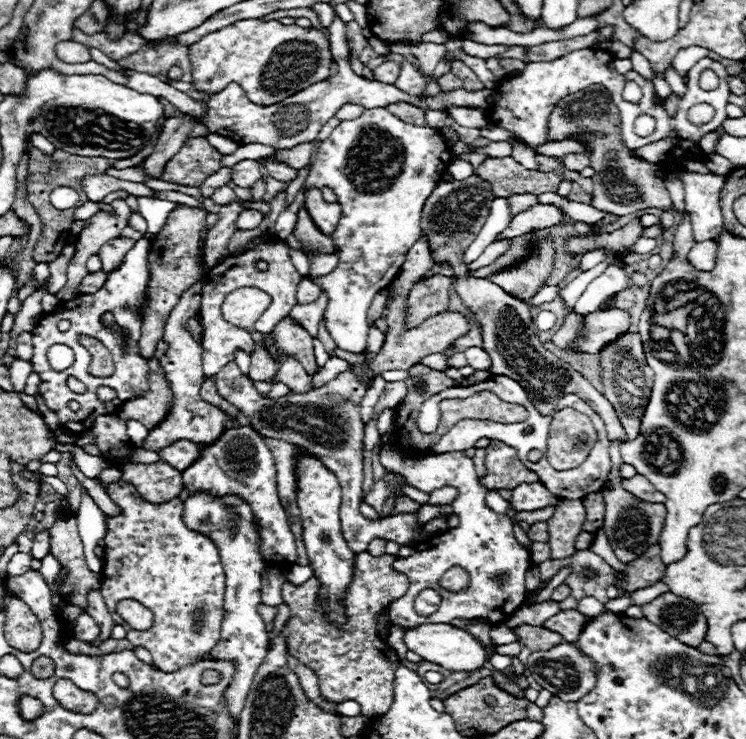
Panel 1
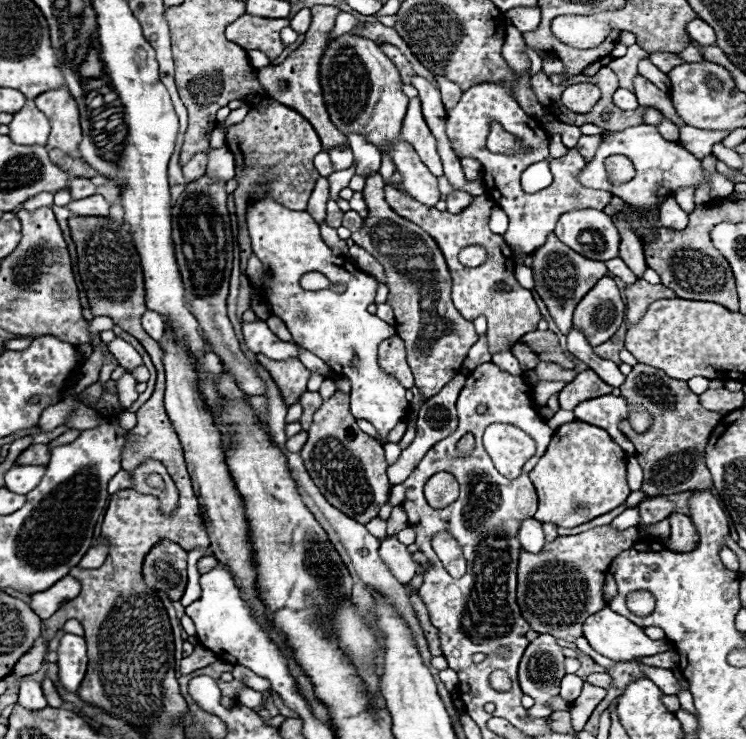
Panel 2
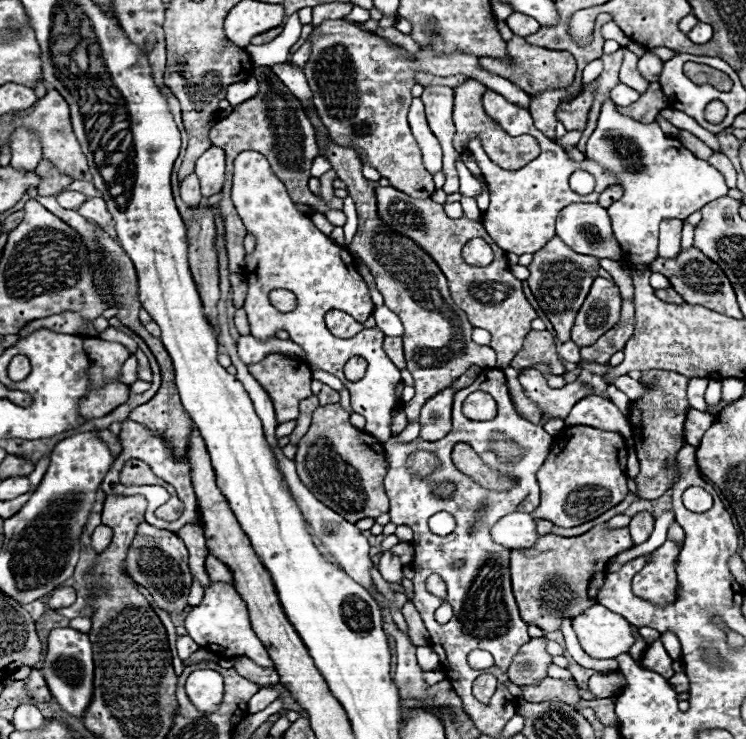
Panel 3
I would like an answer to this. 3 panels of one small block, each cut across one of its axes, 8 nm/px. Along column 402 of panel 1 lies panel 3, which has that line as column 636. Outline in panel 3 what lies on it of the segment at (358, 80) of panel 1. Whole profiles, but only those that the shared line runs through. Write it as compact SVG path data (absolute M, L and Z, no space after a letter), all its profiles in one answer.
M618 84L618 86L610 92L610 98L612 98L612 102L614 102L616 106L630 106L630 104L634 104L634 102L640 98L640 94L638 94L636 90L624 86L624 84Z

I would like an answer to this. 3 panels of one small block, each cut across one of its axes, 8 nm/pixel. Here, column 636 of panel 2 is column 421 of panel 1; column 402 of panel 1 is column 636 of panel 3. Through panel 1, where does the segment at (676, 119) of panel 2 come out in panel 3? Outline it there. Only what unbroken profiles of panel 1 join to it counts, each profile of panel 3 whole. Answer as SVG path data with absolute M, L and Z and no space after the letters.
M623 48L624 60L620 69L619 79L623 84L628 84L632 88L636 88L640 94L644 94L650 86L648 80L642 78L642 74L638 72L638 60L639 58L629 51L627 48Z

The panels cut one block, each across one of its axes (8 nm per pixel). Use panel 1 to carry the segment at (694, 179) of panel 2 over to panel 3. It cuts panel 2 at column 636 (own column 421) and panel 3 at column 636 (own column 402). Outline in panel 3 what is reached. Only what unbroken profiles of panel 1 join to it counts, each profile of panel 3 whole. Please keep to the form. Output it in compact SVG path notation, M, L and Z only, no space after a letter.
M612 100L602 106L598 126L586 146L586 158L612 170L624 188L624 196L608 208L608 214L614 234L622 244L624 260L630 264L650 264L656 260L658 224L664 218L684 220L704 204L728 194L726 180L716 168L696 158L680 140L666 136L658 122L642 124L618 114Z

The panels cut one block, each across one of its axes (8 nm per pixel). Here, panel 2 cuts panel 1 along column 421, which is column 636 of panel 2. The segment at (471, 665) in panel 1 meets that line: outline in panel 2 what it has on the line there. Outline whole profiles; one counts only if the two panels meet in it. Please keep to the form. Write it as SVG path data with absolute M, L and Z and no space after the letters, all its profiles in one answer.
M608 606L602 608L600 612L592 614L584 622L582 632L584 632L584 638L590 642L590 646L596 652L600 652L602 656L612 658L612 660L630 660L630 658L638 658L638 656L654 656L654 654L668 650L666 640L650 640L640 626L636 626L628 618L612 612Z

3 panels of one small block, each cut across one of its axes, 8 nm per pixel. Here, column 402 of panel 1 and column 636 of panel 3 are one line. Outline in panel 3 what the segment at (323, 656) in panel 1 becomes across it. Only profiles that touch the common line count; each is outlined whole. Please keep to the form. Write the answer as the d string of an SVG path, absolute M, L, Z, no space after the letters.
M666 542L654 550L654 558L634 576L632 592L640 598L646 598L654 604L666 604L674 600L676 590L676 572L672 568L682 546L676 542Z

